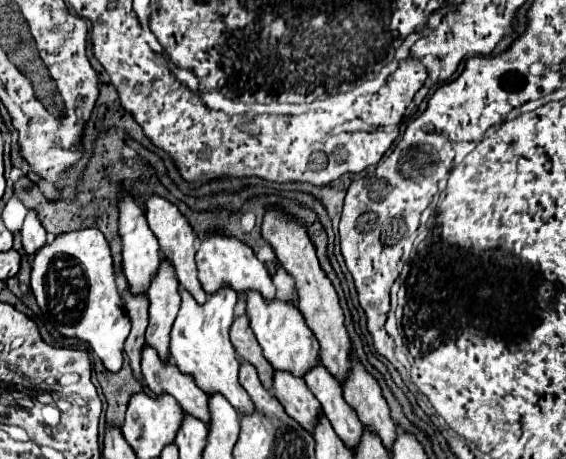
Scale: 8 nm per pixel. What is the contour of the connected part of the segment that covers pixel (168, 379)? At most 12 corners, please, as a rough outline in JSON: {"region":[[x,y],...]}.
{"region":[[142,347],[150,391],[170,393],[182,409],[208,423],[208,399],[188,373],[156,349]]}

